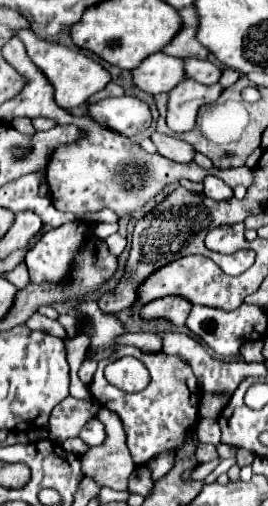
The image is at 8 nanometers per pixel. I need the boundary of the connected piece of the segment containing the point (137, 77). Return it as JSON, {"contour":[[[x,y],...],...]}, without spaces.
{"contour":[[[152,53],[132,71],[132,85],[150,95],[170,91],[182,79],[184,79],[182,59],[170,57],[166,53]]]}

